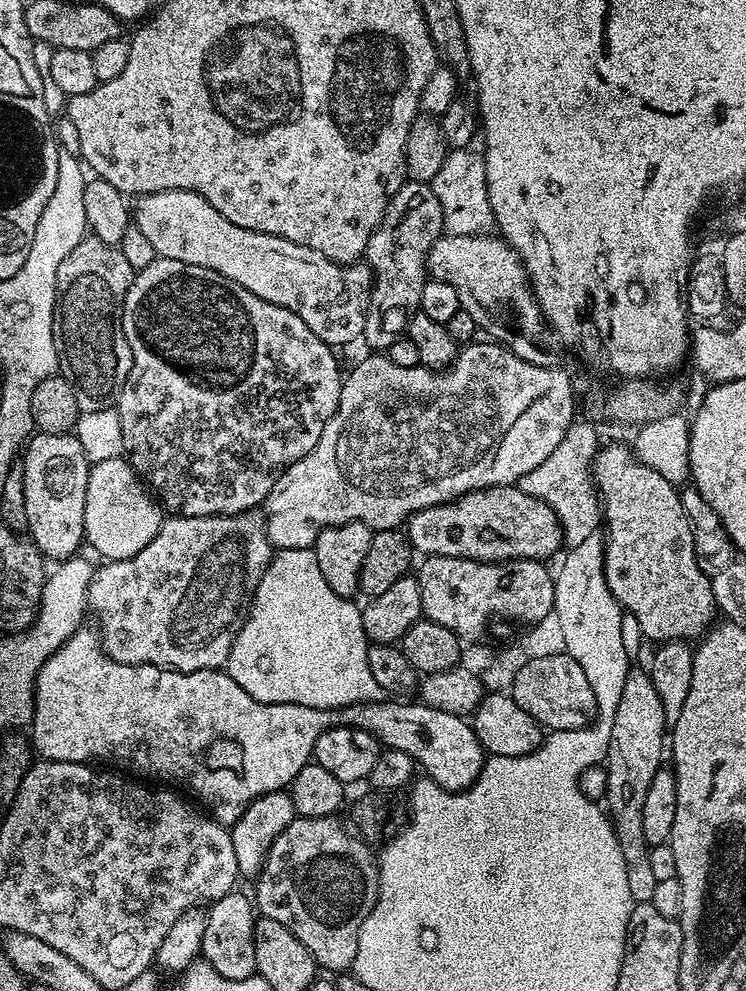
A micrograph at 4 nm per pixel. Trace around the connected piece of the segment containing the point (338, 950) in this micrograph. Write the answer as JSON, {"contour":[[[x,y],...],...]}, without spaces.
{"contour":[[[301,816],[290,822],[290,826],[286,826],[278,838],[274,838],[274,846],[270,846],[264,869],[255,877],[254,904],[260,916],[274,918],[274,922],[286,926],[290,934],[298,937],[323,971],[325,968],[328,972],[344,974],[356,960],[362,922],[366,922],[378,902],[380,865],[373,845],[360,839],[355,831],[347,832],[338,821],[331,816]]]}

